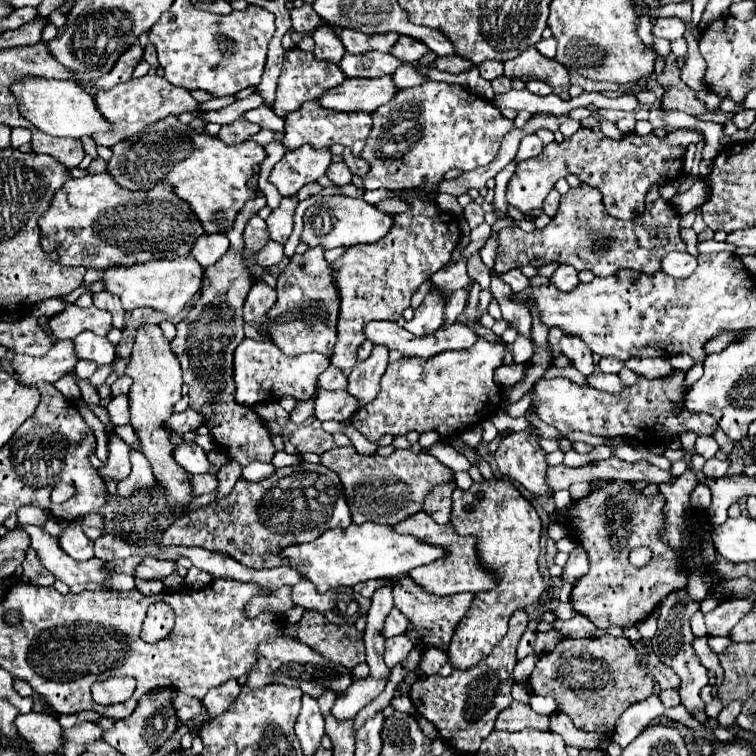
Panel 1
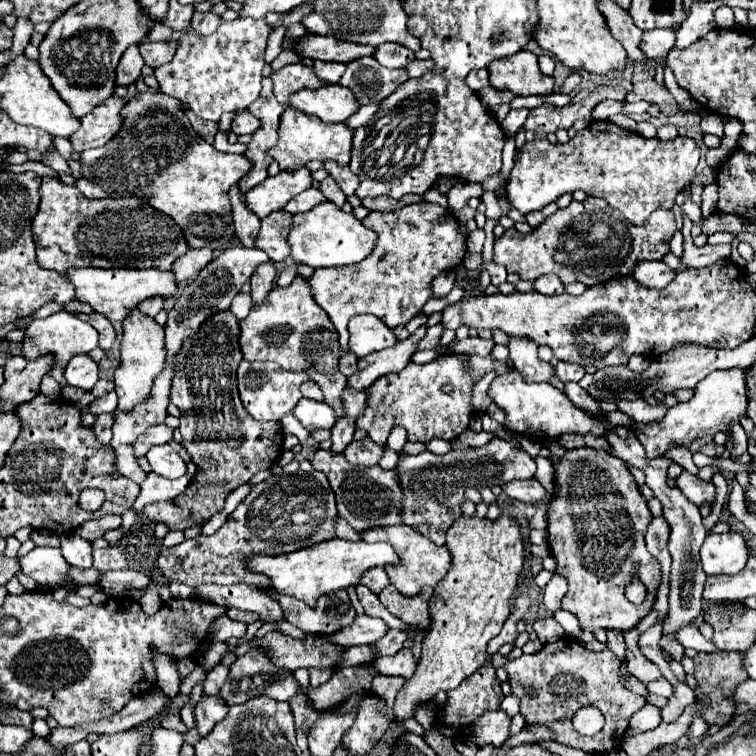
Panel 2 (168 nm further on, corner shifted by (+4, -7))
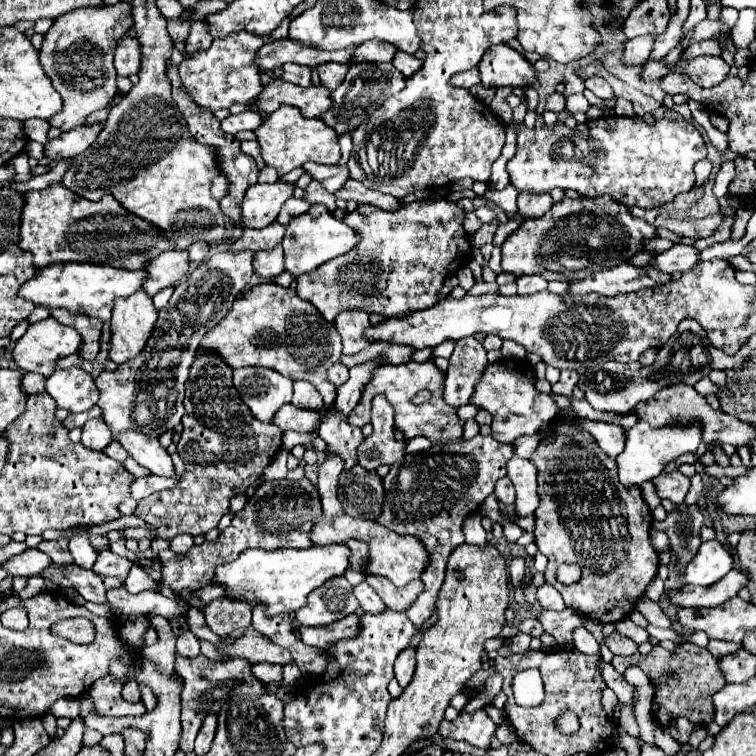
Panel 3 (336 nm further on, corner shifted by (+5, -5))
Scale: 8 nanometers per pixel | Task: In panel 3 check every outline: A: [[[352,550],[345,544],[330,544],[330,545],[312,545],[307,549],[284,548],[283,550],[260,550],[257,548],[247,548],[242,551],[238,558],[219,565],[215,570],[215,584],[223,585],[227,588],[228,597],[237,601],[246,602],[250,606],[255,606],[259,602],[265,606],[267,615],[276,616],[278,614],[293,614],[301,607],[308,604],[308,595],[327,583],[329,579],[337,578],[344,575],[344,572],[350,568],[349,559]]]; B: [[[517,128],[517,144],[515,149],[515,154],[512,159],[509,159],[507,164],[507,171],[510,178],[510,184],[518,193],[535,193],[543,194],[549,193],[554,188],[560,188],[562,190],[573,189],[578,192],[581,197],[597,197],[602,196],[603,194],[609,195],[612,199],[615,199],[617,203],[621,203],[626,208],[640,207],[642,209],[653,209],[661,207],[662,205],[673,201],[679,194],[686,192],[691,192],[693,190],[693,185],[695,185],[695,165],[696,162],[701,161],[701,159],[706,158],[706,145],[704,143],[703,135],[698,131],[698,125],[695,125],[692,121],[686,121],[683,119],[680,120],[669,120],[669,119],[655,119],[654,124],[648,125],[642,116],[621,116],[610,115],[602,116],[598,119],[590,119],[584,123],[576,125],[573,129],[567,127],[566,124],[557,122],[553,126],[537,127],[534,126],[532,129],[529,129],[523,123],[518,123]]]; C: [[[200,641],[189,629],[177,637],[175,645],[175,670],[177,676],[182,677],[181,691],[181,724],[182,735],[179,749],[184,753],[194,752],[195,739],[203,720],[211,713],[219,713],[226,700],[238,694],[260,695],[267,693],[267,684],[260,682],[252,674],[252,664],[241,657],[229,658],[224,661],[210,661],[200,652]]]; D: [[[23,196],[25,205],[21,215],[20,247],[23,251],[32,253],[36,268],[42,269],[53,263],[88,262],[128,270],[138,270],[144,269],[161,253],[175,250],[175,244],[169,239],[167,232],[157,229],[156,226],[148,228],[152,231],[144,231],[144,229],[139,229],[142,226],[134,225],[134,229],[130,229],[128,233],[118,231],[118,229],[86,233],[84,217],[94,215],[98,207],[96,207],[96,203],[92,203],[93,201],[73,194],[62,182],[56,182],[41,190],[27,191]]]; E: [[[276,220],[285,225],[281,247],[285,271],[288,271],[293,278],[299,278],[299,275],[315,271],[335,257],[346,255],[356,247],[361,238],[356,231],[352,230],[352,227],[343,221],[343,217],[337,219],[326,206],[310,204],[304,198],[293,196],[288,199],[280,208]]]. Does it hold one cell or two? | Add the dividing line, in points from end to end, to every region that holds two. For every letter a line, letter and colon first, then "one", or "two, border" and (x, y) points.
A: one
B: one
C: two, border (175, 651), (177, 650), (185, 657), (194, 657), (200, 654)
D: one
E: two, border (311, 204), (298, 214), (285, 226)

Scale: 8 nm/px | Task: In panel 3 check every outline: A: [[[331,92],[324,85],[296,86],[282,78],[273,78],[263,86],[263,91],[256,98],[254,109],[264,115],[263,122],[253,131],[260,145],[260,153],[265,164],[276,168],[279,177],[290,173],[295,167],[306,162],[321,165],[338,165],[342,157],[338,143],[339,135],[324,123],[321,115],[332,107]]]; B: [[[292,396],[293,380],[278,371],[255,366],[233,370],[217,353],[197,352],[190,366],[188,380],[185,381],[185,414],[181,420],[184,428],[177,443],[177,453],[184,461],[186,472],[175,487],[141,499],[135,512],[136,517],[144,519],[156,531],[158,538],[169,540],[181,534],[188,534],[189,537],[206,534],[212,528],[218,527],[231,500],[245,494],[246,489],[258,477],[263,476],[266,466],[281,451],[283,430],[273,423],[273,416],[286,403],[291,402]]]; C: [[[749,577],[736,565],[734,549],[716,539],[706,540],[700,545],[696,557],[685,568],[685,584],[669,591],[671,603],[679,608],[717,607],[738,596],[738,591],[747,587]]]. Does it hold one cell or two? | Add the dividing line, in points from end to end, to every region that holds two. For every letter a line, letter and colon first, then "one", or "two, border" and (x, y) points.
A: two, border (264, 115), (271, 113), (280, 105), (291, 105), (306, 116), (320, 118)
B: two, border (233, 370), (233, 386), (241, 400), (258, 419), (261, 421), (272, 421)
C: two, border (737, 566), (710, 585), (685, 584)

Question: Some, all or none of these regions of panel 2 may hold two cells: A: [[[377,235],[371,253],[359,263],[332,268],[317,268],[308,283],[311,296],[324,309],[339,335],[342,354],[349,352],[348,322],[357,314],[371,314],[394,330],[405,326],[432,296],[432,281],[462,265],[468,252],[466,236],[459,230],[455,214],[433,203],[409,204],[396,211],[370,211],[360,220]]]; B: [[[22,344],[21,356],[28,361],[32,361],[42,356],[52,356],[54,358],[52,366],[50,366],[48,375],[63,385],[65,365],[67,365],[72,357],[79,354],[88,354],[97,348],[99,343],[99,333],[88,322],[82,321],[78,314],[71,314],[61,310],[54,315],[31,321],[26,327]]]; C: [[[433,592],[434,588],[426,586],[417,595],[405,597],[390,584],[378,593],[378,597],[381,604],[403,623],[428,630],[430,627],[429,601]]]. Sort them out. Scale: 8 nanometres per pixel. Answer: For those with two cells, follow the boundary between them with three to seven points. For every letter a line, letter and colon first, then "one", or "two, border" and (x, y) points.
A: one
B: one
C: one

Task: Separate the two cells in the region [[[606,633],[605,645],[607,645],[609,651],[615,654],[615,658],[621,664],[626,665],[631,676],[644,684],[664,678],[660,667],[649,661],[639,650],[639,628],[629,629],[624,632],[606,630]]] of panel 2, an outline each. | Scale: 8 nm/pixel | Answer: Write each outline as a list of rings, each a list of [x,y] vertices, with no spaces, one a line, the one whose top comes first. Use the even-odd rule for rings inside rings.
[[[634,628],[623,632],[623,638],[626,643],[626,667],[631,676],[638,681],[647,684],[650,681],[664,678],[660,667],[653,663],[639,650],[638,640],[640,629]]]
[[[606,630],[607,640],[605,645],[615,654],[615,658],[620,661],[621,664],[626,664],[626,643],[623,638],[623,632],[617,632],[615,630]]]

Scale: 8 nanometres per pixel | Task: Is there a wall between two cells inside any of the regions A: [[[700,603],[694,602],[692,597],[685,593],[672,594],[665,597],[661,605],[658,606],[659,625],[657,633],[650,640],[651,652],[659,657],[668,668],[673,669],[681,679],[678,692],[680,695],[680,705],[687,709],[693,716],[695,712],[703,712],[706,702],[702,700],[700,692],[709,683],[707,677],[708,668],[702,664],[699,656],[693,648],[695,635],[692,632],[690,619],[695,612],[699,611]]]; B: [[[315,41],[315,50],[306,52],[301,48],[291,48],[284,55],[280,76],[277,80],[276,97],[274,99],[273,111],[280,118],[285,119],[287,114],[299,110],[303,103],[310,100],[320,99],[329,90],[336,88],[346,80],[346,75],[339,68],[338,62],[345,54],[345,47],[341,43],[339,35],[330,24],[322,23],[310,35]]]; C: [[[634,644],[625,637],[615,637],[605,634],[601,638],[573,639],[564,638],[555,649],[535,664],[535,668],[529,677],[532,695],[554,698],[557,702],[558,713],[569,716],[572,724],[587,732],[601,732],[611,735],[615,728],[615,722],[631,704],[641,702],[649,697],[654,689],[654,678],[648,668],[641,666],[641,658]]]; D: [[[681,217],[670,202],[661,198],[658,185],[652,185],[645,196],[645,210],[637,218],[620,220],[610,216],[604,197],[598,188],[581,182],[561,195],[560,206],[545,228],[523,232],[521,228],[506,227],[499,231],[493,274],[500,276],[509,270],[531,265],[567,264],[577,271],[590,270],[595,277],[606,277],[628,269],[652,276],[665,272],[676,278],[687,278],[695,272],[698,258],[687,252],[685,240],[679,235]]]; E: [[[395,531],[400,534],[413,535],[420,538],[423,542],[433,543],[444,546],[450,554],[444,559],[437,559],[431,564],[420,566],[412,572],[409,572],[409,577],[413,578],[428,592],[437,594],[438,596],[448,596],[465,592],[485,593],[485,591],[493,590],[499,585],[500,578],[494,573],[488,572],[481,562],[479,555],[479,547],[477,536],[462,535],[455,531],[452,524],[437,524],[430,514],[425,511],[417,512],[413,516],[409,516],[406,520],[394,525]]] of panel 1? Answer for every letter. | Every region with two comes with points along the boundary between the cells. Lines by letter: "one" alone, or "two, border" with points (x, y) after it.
A: one
B: two, border (312, 51), (317, 58), (337, 64)
C: one
D: two, border (686, 251), (675, 250), (667, 253), (660, 261), (661, 270)
E: one

